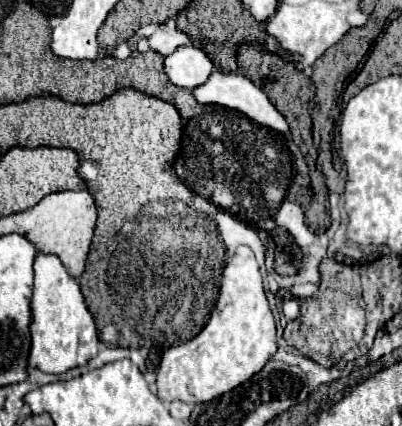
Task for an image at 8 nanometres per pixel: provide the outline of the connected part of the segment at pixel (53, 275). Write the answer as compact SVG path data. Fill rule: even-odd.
M38 253L36 261L34 261L34 295L32 295L32 325L30 325L30 333L32 333L32 347L30 347L30 367L38 367L46 373L66 373L68 369L74 367L82 367L86 365L90 359L96 357L98 353L98 331L94 325L94 319L84 303L84 297L80 293L80 287L76 283L76 279L72 279L62 261L56 255L46 255L46 253Z

